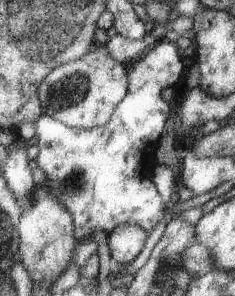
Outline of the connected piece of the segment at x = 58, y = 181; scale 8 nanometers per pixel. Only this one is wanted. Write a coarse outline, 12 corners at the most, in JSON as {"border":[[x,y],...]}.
{"border":[[160,38],[105,126],[43,115],[34,163],[78,241],[153,231],[151,182],[188,63]]}

